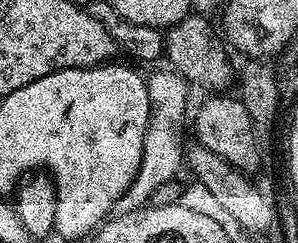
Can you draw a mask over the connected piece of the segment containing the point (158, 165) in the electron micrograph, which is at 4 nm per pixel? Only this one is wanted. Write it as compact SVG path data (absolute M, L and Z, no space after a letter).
M171 68L165 70L156 70L151 75L147 75L146 81L148 83L148 99L150 100L150 108L152 115L148 118L148 127L146 128L146 136L142 144L142 164L138 168L138 172L134 176L134 180L130 184L130 188L126 188L126 192L118 201L116 201L116 214L129 214L132 210L141 209L145 204L151 203L152 197L158 192L158 188L169 185L173 181L172 178L179 172L180 166L182 170L182 163L185 161L186 152L181 146L178 139L176 139L176 126L180 126L184 122L184 113L188 110L188 90L190 91L190 84L185 78Z

